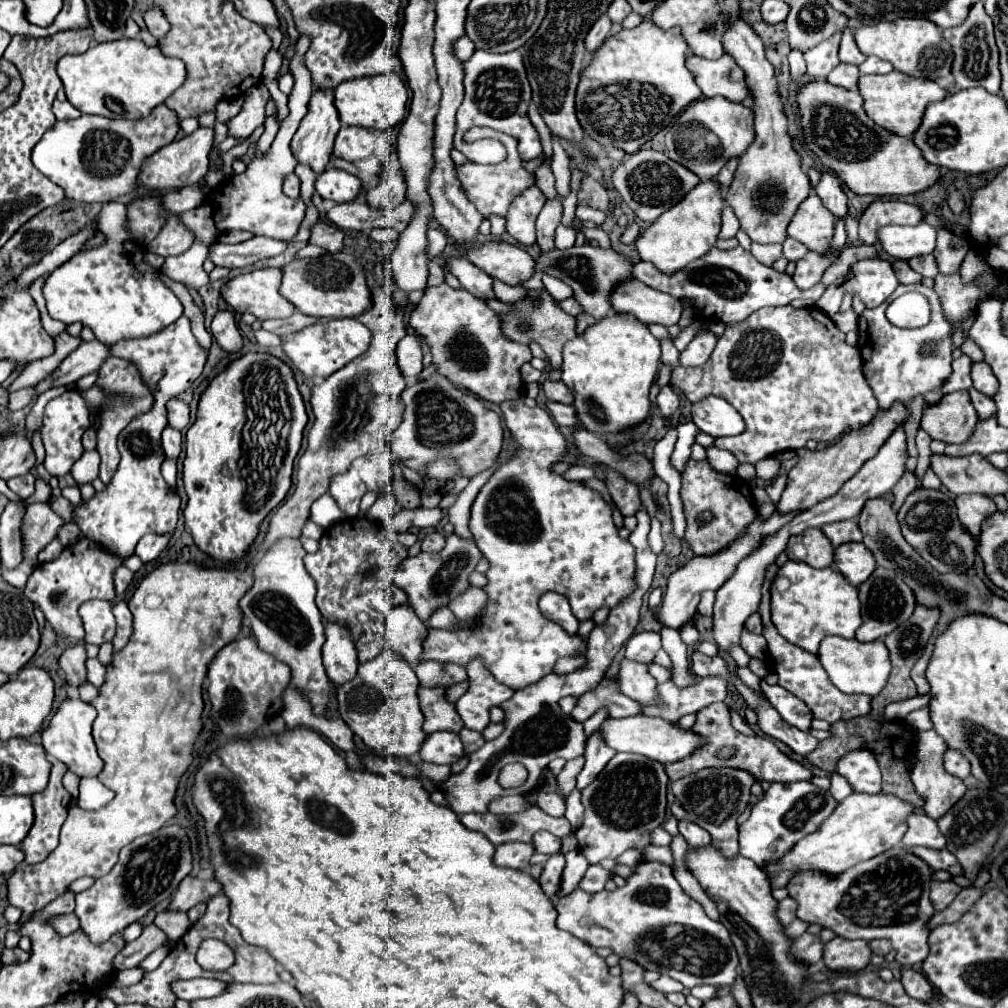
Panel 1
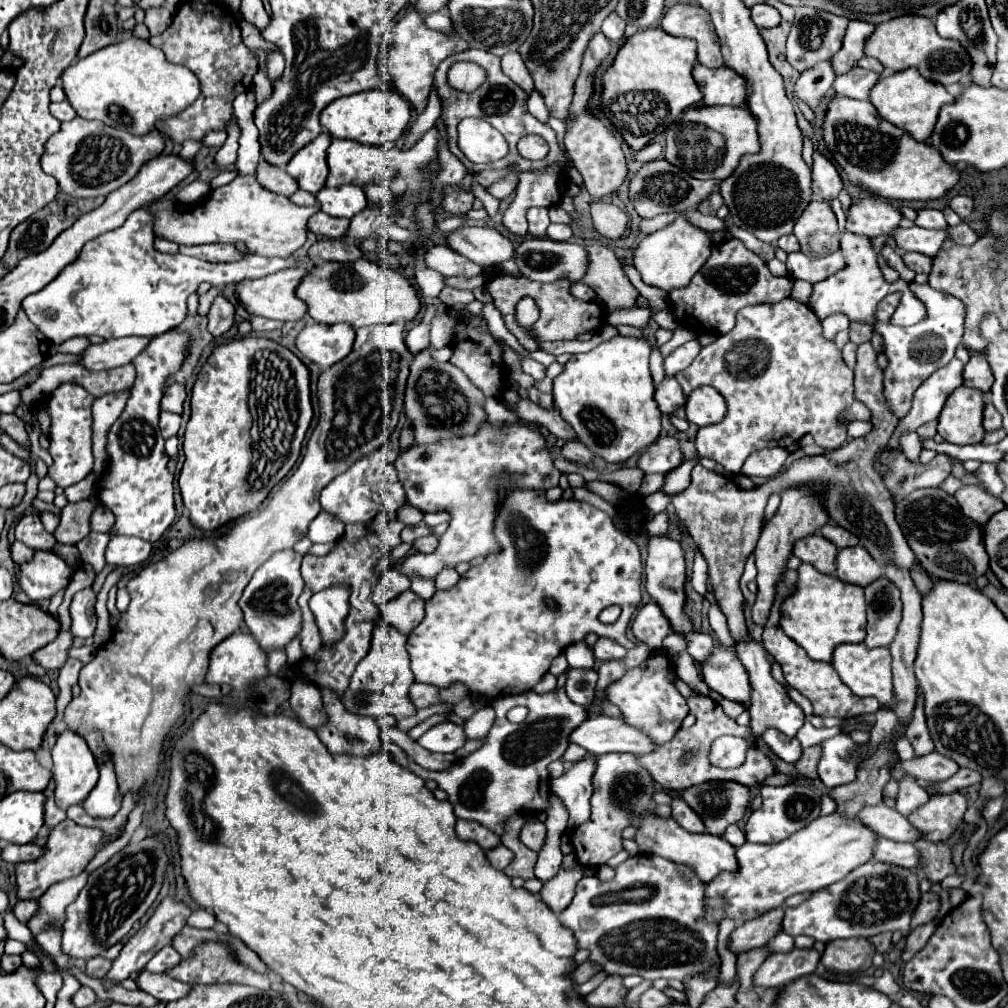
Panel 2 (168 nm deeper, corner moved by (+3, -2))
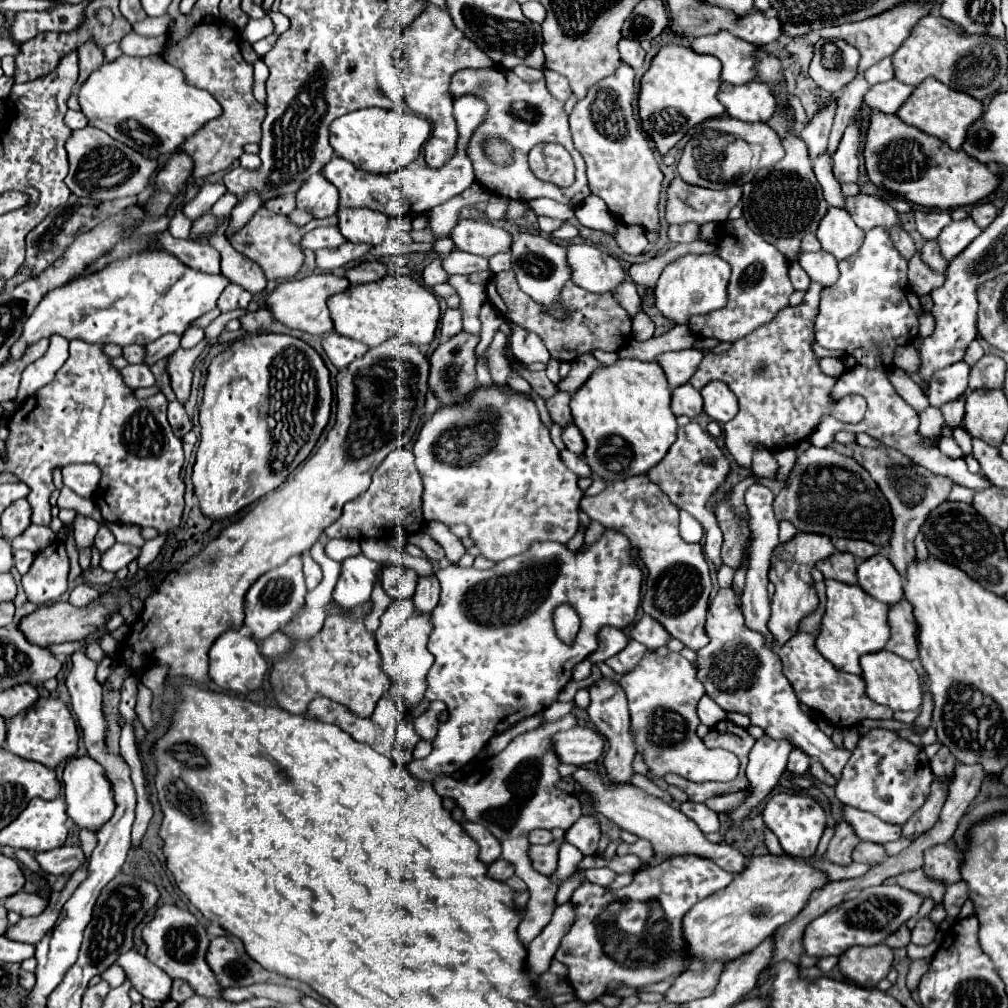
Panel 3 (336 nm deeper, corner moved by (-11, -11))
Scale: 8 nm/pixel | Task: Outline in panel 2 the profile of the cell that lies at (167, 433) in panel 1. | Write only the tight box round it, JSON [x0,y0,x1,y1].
[160,411,180,439]

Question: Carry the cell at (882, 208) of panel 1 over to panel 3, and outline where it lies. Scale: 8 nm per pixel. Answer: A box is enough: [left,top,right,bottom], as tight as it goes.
[844,194,898,230]

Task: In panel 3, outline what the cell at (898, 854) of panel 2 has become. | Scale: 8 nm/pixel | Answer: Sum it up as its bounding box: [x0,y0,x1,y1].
[852,842,886,864]

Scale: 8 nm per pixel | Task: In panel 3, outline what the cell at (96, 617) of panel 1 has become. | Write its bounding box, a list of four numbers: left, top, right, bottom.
[70,584,100,606]

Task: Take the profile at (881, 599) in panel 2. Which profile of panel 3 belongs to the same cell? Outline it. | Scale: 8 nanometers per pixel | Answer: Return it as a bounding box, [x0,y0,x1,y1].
[886,600,918,660]

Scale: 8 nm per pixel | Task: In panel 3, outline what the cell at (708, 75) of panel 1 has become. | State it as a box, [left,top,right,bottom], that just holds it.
[718,80,776,122]

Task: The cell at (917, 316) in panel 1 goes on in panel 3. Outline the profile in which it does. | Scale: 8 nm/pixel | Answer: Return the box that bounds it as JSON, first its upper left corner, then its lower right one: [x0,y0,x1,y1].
[812,228,990,490]

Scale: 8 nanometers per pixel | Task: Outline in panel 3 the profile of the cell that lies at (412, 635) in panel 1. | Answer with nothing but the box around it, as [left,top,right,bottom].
[412,574,440,612]

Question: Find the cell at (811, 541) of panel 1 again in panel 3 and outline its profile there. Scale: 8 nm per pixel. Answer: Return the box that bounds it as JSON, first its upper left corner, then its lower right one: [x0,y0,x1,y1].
[816,552,856,584]

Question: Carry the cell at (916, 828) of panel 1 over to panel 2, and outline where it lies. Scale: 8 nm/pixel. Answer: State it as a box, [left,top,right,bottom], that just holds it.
[860,805,920,843]

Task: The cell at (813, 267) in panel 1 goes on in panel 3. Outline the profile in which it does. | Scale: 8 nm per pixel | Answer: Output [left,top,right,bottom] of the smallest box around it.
[798,250,840,286]

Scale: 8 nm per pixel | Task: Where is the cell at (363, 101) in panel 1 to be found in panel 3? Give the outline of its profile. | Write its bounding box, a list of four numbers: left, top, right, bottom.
[330,108,430,174]

